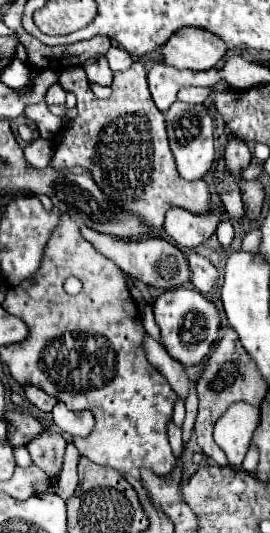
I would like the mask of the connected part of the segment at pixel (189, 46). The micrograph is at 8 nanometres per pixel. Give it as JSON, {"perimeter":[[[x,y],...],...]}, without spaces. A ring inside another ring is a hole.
{"perimeter":[[[180,29],[164,45],[164,63],[176,69],[212,69],[226,55],[224,41],[204,29]]]}

